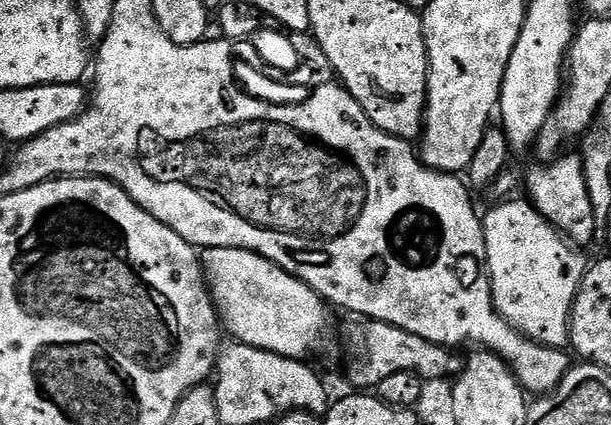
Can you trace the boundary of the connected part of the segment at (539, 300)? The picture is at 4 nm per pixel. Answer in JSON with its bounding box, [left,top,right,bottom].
[483,199,587,348]

